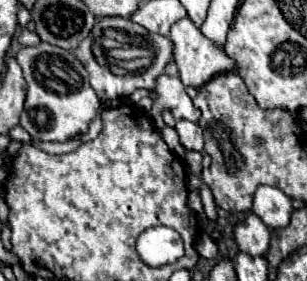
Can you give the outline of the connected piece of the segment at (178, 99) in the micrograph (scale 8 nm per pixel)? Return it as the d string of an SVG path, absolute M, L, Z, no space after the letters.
M161 75L157 79L155 91L157 91L157 99L153 103L153 109L149 111L149 115L153 119L157 119L157 115L161 115L163 109L171 109L175 119L197 121L201 117L201 111L197 111L197 107L193 105L191 97L187 95L183 83L177 77Z

